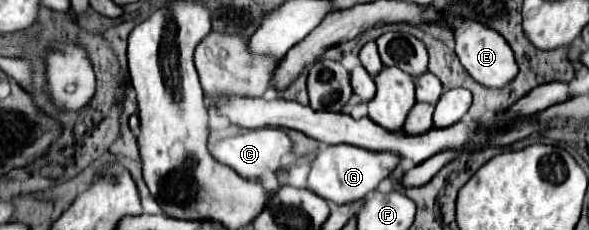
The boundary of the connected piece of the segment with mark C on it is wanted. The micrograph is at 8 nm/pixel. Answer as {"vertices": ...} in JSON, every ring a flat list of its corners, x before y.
{"vertices":[[257,128,257,130,245,130,243,134,219,140,211,144,209,150,217,162,233,168,241,178,257,180,263,172,267,170,277,172,281,168,281,158,291,152,291,140,279,128]]}

